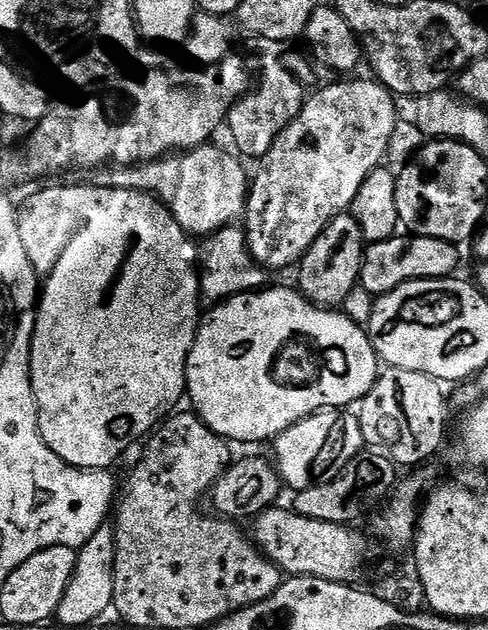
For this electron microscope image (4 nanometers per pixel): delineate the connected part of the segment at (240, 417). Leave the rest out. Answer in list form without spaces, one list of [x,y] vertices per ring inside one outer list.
[[[264,287],[259,291],[238,294],[236,297],[229,297],[228,300],[209,308],[203,314],[200,330],[196,333],[196,338],[194,339],[194,347],[188,356],[188,366],[186,367],[186,377],[184,379],[186,401],[193,405],[189,406],[194,410],[196,416],[202,419],[202,423],[206,423],[206,427],[210,427],[210,431],[214,431],[229,443],[235,443],[235,441],[271,442],[278,435],[282,435],[282,431],[294,427],[294,423],[314,415],[318,411],[323,409],[347,410],[349,407],[363,401],[364,396],[374,387],[376,378],[382,372],[382,362],[376,356],[367,332],[361,326],[354,324],[343,311],[322,309],[307,301],[303,293],[295,288],[292,289],[270,289],[270,287]]]

